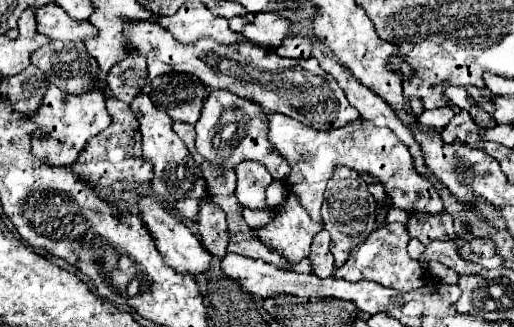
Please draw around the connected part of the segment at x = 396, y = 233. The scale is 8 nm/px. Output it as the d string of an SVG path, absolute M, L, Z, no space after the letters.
M385 224L375 228L365 242L357 244L353 252L349 254L349 260L341 268L335 268L333 276L345 278L349 282L359 282L359 280L373 280L381 286L395 288L395 290L415 290L419 286L427 284L427 272L419 268L417 260L411 260L407 256L407 242L409 242L409 232L403 224Z

